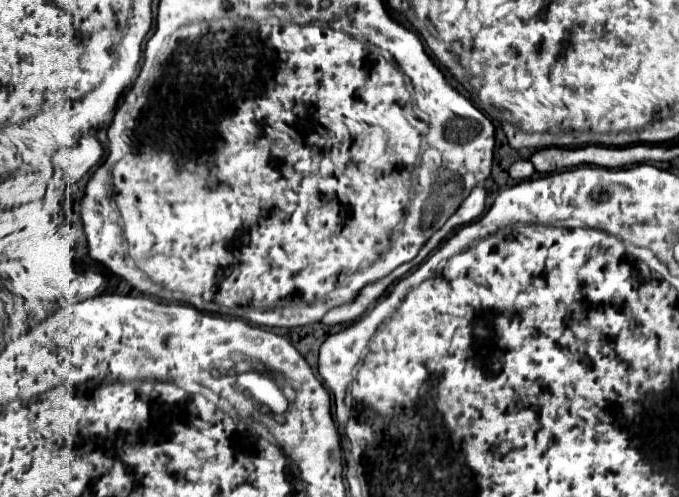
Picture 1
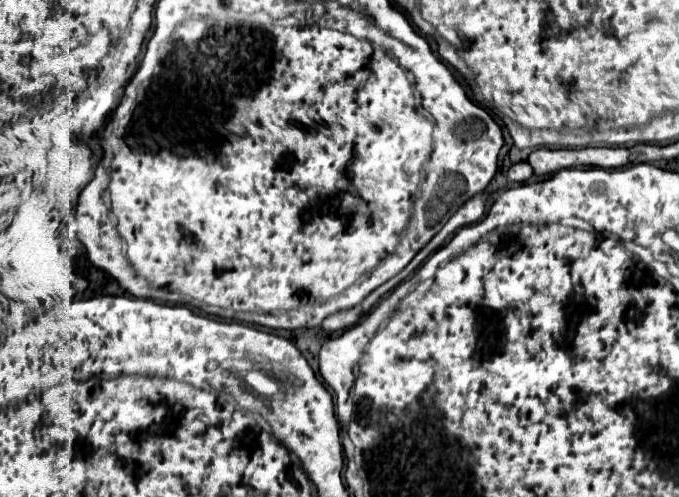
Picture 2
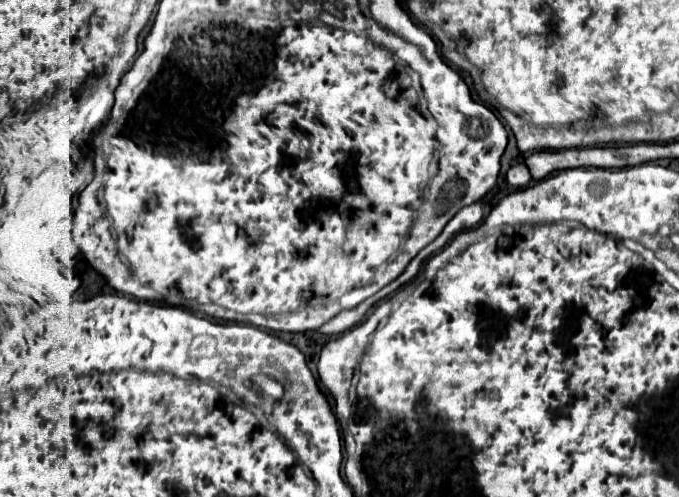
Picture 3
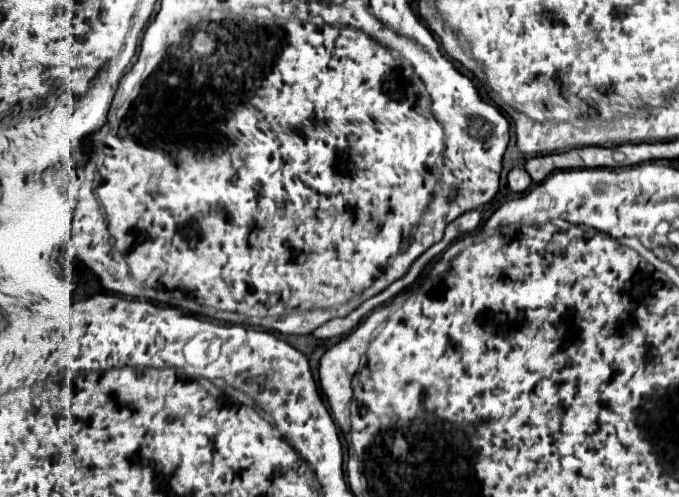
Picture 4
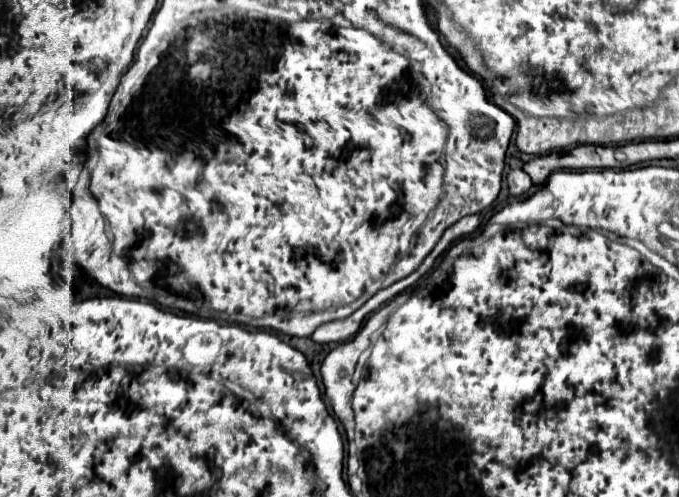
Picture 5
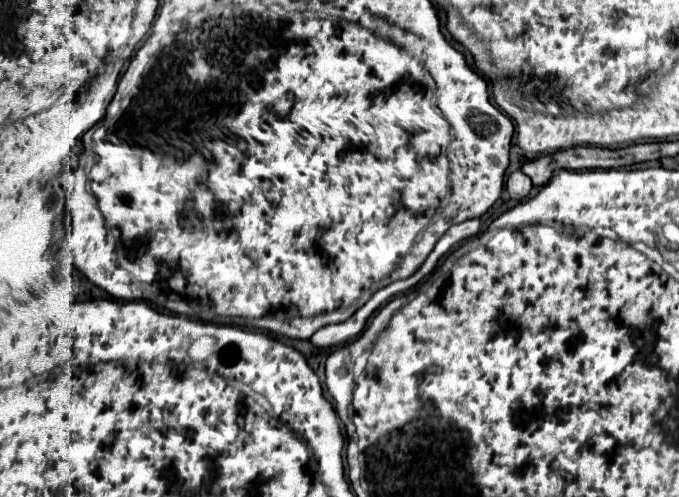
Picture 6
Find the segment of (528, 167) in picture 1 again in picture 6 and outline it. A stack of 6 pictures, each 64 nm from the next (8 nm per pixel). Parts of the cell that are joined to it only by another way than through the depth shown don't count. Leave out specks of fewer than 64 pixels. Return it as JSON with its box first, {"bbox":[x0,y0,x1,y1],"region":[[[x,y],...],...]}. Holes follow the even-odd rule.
{"bbox":[506,170,532,200],"region":[[[516,170],[516,172],[512,172],[512,174],[508,176],[506,188],[508,188],[510,198],[522,200],[522,198],[526,198],[526,196],[530,194],[530,190],[532,190],[532,180],[530,180],[524,172]]]}

